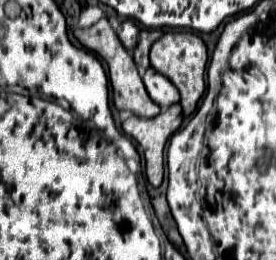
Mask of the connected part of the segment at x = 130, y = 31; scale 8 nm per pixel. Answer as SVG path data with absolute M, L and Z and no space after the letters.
M125 20L125 22L121 24L121 28L117 30L117 36L119 36L119 40L123 42L123 46L127 48L127 52L133 54L133 50L137 48L137 36L139 36L139 28L135 26L135 22Z

